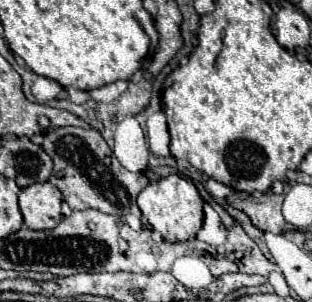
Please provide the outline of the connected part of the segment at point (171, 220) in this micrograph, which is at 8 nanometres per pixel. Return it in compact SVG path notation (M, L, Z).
M168 175L156 183L150 183L138 195L138 207L142 215L148 219L150 227L158 231L164 241L188 241L196 237L204 223L204 201L196 189L196 185L182 175Z

